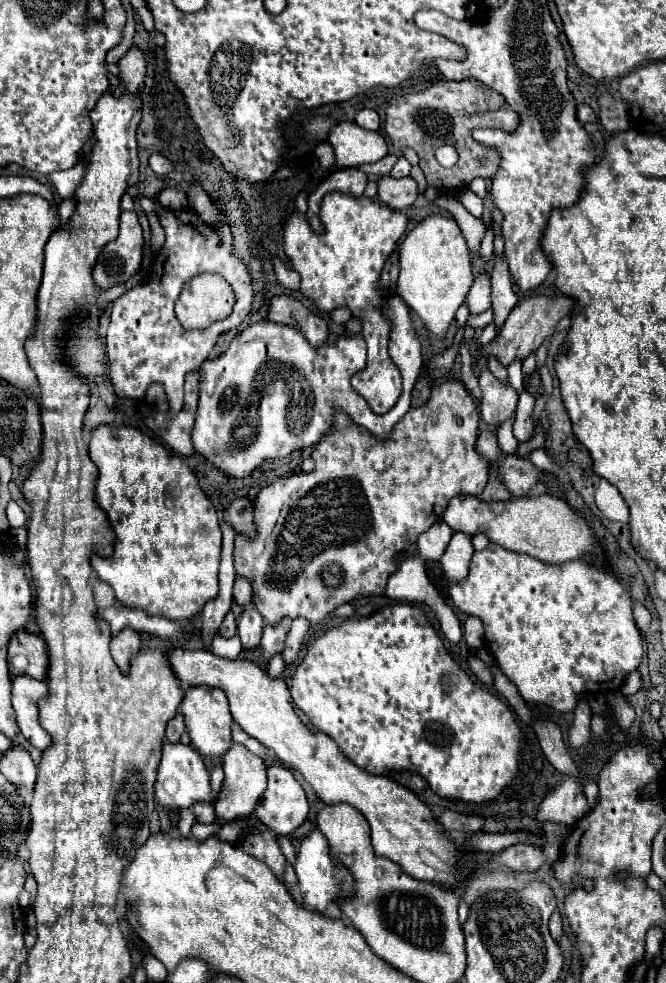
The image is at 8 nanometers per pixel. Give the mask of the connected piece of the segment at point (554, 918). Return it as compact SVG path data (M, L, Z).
M555 911L555 913L551 915L551 919L549 919L549 931L551 931L551 937L553 937L553 939L561 941L561 937L563 937L563 923L561 923L559 911Z

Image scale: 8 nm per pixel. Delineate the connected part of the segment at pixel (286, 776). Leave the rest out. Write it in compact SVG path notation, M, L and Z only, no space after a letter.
M271 765L267 777L267 791L257 803L257 809L253 809L253 815L277 835L291 835L309 815L305 791L283 765Z

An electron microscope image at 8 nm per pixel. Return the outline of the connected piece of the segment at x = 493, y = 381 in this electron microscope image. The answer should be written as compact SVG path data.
M483 369L479 375L481 387L481 417L487 425L503 425L515 413L517 391L509 381L499 381L489 369Z

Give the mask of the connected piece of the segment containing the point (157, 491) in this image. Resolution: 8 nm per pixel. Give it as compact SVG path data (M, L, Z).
M99 425L89 441L91 461L97 465L99 477L95 483L95 501L107 513L115 533L111 557L93 553L91 565L99 579L109 583L115 597L133 609L141 609L151 617L165 617L171 621L189 621L201 613L205 603L219 593L217 569L221 553L221 531L217 523L217 509L199 487L197 475L191 467L165 445L153 441L135 427Z

